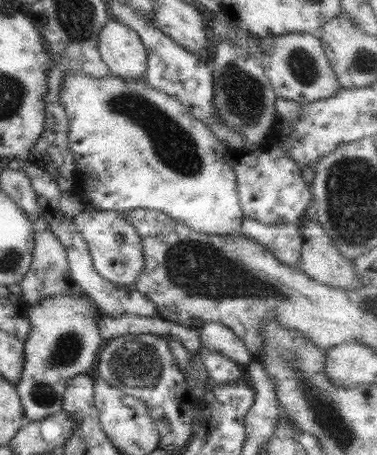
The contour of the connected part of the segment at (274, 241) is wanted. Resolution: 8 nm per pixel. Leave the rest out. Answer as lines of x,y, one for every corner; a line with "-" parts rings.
244,216
241,232
260,245
266,246
281,264
301,271
299,264
301,264
304,229
297,228
294,224
279,223
271,226
259,219

